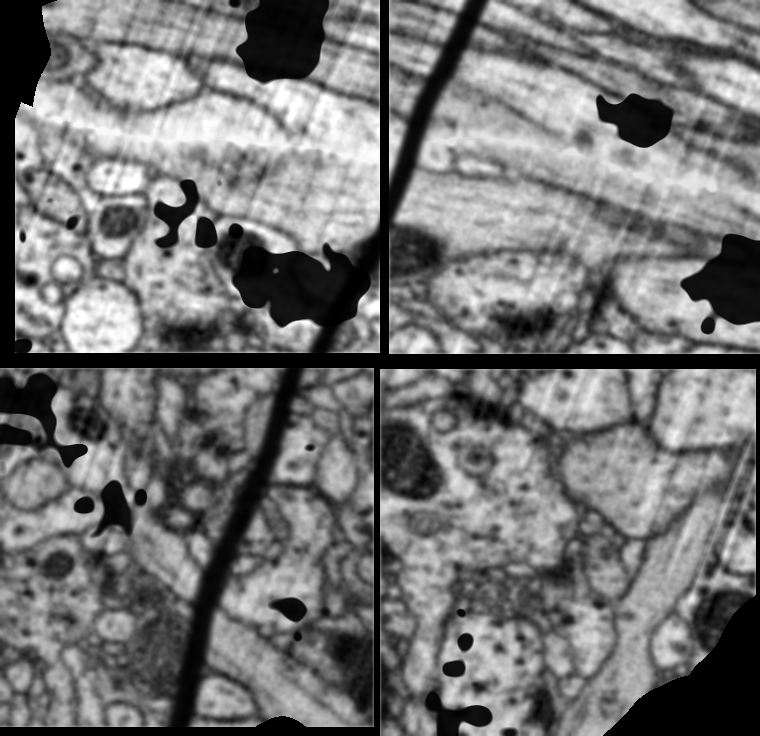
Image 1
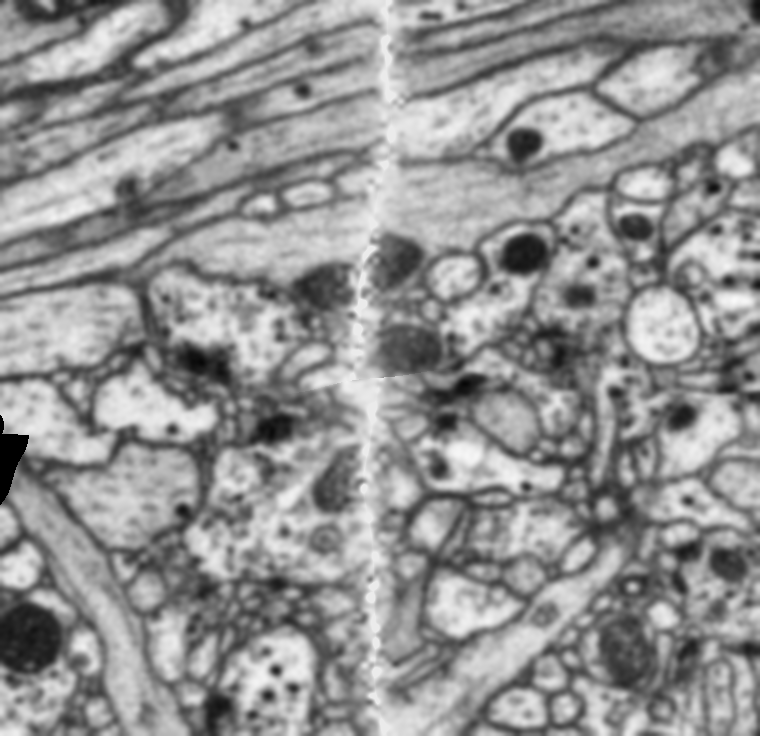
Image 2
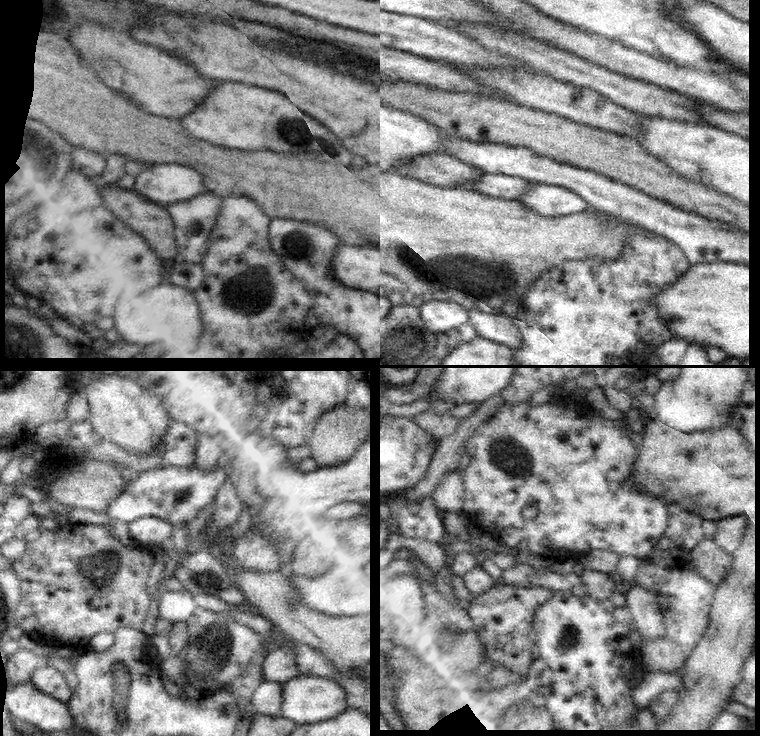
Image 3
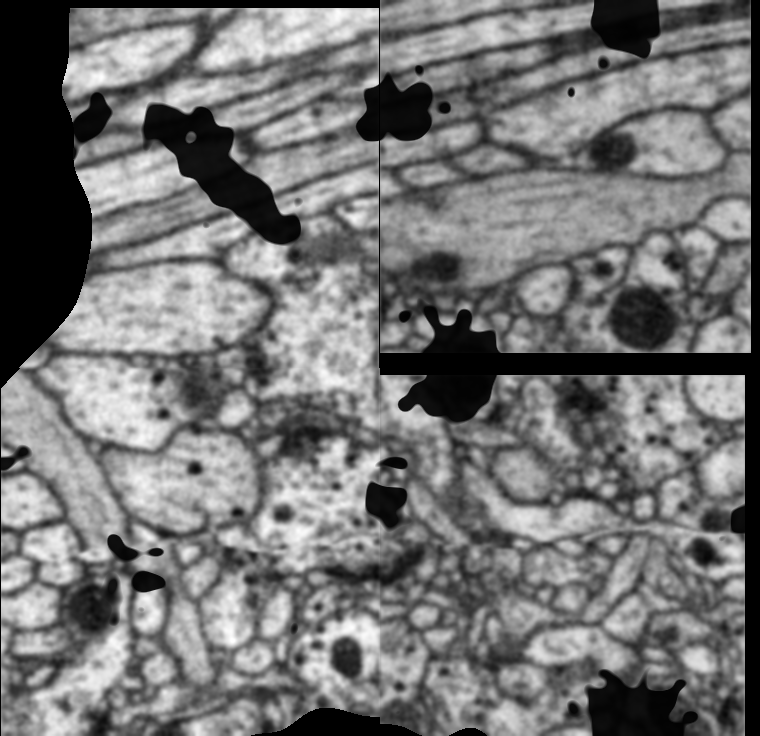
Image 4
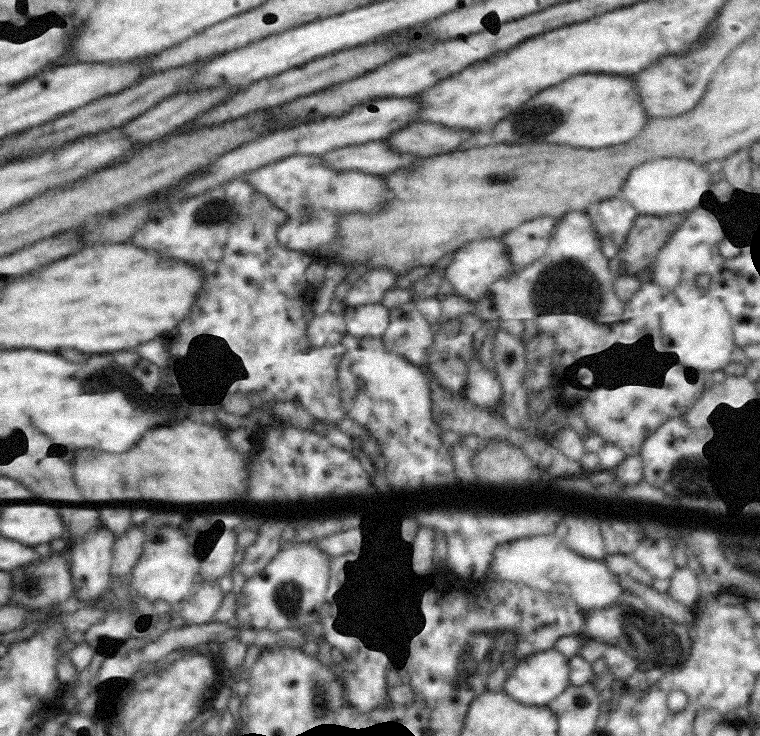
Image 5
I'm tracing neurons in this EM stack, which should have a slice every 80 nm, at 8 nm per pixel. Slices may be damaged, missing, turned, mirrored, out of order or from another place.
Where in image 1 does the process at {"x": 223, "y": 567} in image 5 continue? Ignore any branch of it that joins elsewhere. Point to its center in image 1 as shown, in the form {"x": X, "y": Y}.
{"x": 558, "y": 659}

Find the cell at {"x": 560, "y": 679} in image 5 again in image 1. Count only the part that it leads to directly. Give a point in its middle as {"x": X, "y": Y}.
{"x": 218, "y": 698}

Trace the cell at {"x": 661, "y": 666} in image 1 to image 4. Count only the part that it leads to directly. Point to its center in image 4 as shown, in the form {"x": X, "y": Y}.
{"x": 150, "y": 610}

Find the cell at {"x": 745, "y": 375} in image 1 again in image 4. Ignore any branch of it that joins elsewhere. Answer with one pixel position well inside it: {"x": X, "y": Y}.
{"x": 106, "y": 395}

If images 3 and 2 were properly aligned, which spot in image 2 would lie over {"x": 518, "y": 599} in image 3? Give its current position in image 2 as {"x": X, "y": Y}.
{"x": 340, "y": 627}

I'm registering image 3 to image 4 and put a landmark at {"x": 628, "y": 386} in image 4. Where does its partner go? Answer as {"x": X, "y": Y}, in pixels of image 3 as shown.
{"x": 254, "y": 337}

